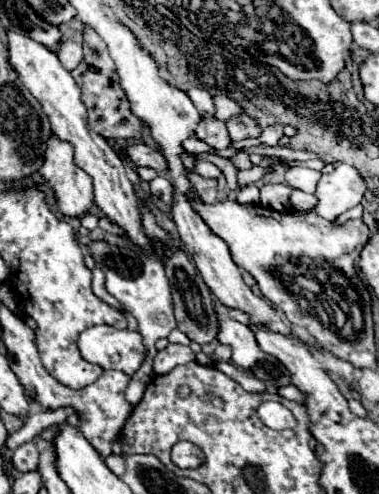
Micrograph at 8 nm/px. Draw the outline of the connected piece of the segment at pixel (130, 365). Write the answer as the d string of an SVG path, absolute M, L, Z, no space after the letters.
M95 325L81 333L79 351L83 359L133 375L147 357L147 347L139 331Z

